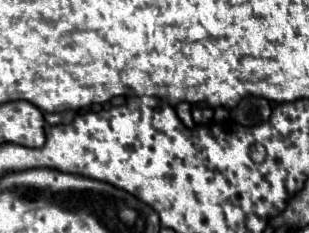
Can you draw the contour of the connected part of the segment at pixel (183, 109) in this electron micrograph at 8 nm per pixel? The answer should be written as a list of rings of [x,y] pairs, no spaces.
[[[179,103],[176,106],[176,112],[182,123],[184,123],[185,127],[188,129],[193,129],[195,127],[195,123],[191,116],[192,106],[188,105],[188,103]]]

